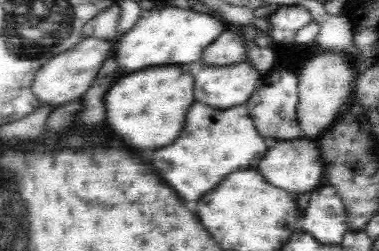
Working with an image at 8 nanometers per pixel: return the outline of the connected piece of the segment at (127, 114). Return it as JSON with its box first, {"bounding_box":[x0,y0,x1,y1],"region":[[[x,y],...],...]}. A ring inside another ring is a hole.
{"bounding_box":[104,66,195,150],"region":[[[155,66],[121,78],[104,96],[107,124],[125,144],[137,148],[155,150],[167,146],[167,142],[175,142],[179,130],[183,130],[183,114],[187,114],[187,106],[195,102],[193,78],[191,66]]]}

